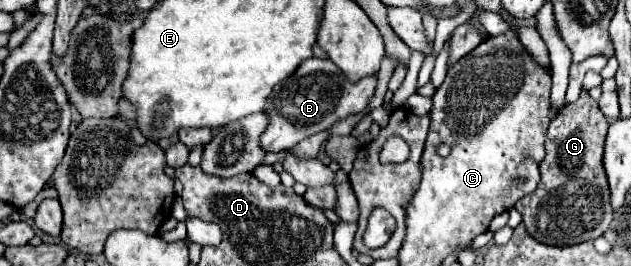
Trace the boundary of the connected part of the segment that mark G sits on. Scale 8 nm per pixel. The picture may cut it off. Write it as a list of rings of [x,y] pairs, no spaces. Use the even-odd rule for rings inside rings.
[[[579,97],[575,103],[567,103],[565,109],[553,117],[545,149],[547,155],[541,161],[541,183],[537,189],[515,203],[523,215],[527,233],[555,247],[579,245],[601,237],[613,221],[613,207],[609,199],[609,183],[603,167],[603,145],[609,123],[599,111],[597,101],[591,97]],[[587,181],[587,183],[573,183]]]

